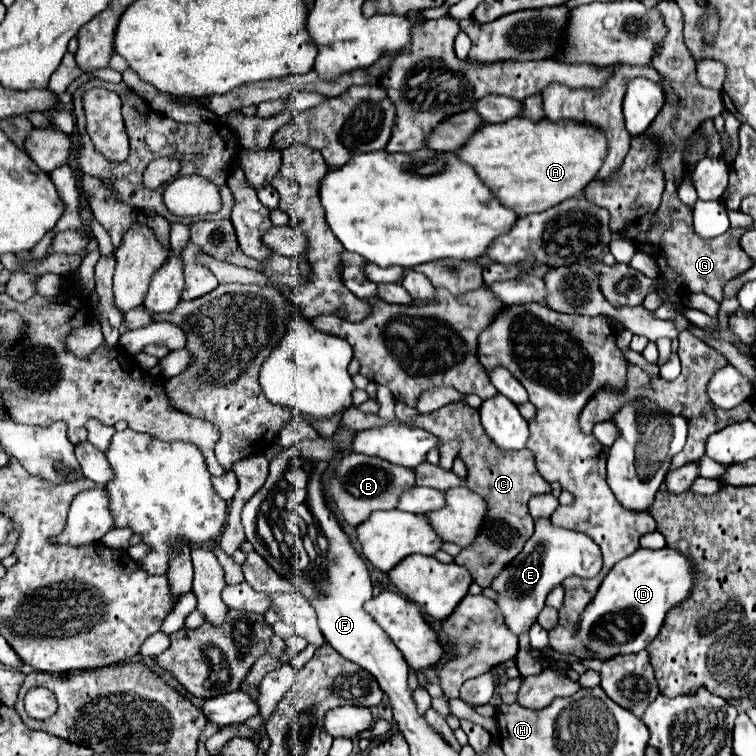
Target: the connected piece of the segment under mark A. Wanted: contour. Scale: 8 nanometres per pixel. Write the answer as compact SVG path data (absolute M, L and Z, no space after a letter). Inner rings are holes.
M512 118L500 124L484 124L456 154L474 166L478 176L488 184L492 194L508 208L516 210L518 216L532 212L544 212L568 198L578 196L584 188L596 178L596 172L602 168L602 162L608 154L608 142L604 132L586 122L576 120L530 120L530 118Z

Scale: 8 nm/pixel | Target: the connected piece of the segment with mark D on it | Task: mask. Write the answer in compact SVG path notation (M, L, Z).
M664 546L660 550L638 548L638 552L620 560L608 572L598 594L594 596L594 600L588 604L588 608L582 614L578 634L590 652L596 652L604 658L640 652L658 636L668 610L674 606L680 606L684 600L688 600L688 596L692 594L692 588L694 588L694 562L690 556L676 552L674 548L668 548L668 546Z

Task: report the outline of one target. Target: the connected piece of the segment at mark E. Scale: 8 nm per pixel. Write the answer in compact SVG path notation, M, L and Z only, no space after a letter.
M536 518L534 522L534 534L526 542L524 550L496 576L496 582L492 582L492 588L500 594L496 600L508 628L514 634L520 634L524 630L530 630L536 616L544 608L546 596L568 576L580 576L580 578L594 578L602 568L602 556L600 548L590 540L590 536L582 532L574 532L562 526L552 524L550 518Z

